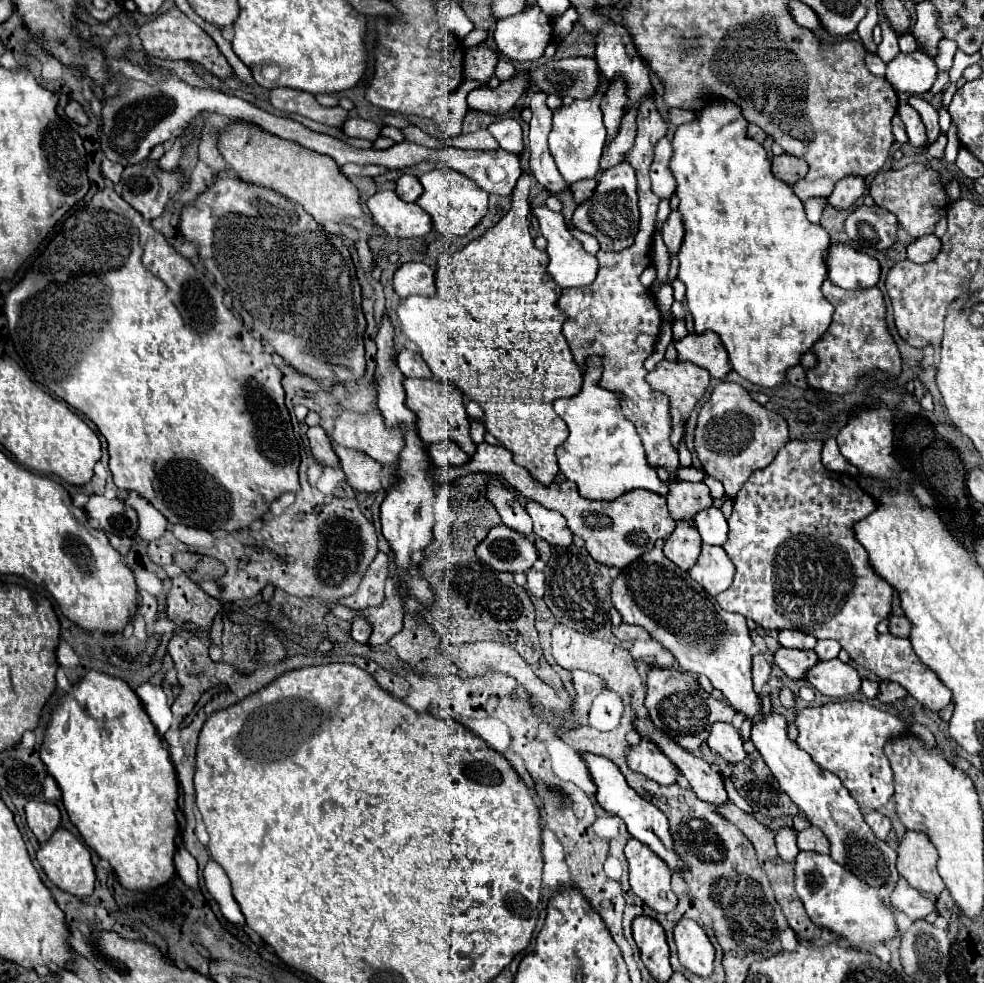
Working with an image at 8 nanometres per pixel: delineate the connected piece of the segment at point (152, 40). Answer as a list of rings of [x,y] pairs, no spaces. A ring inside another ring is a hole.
[[[174,7],[168,13],[156,17],[154,21],[142,25],[138,35],[142,39],[144,51],[154,59],[162,59],[162,61],[164,59],[170,59],[170,61],[178,61],[178,59],[194,61],[194,63],[204,65],[206,71],[210,71],[212,75],[216,75],[220,79],[232,75],[232,67],[228,65],[226,57],[218,51],[212,37],[202,27],[198,27],[194,21],[190,21],[182,11],[178,11],[178,7]]]

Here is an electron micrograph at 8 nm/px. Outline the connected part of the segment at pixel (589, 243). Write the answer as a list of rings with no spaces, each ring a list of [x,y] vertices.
[[[570,227],[570,233],[572,233],[574,239],[578,239],[578,241],[582,243],[582,247],[584,247],[590,255],[596,255],[596,253],[598,253],[600,245],[598,245],[598,239],[596,239],[596,237],[592,237],[592,235],[588,235],[588,233],[580,233],[576,227]]]

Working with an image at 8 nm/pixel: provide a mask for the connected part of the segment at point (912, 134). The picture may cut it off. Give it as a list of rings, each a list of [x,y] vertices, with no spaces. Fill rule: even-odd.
[[[910,105],[898,107],[898,115],[900,115],[900,119],[906,125],[906,133],[908,133],[910,143],[914,147],[922,147],[924,145],[924,139],[926,139],[926,129],[924,129],[924,123],[922,123],[920,115]]]

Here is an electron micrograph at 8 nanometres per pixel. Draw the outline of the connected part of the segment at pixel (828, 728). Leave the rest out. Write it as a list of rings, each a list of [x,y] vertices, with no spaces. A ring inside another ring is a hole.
[[[846,699],[840,703],[826,703],[820,707],[800,709],[796,715],[796,725],[800,731],[800,735],[796,739],[798,747],[802,747],[820,767],[838,775],[840,781],[844,783],[844,787],[850,791],[850,795],[858,801],[858,805],[862,809],[878,809],[890,801],[890,797],[894,795],[894,781],[892,781],[890,763],[884,755],[884,745],[892,735],[904,731],[904,723],[898,717],[894,717],[882,709],[876,709],[870,703],[864,703],[858,699]]]

